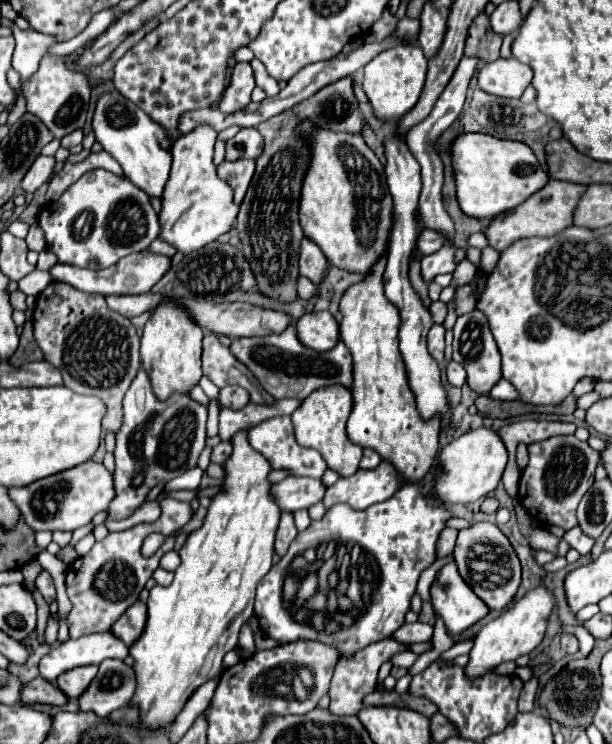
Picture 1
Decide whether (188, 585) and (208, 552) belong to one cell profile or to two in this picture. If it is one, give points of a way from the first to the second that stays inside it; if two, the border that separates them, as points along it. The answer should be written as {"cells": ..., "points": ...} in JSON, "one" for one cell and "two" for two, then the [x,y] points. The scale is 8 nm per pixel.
{"cells":"one","points":[[200,568]]}

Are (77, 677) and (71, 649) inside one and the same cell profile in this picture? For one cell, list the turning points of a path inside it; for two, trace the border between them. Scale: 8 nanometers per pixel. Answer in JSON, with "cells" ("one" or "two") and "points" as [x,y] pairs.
{"cells":"two","points":[[55,683],[56,678],[60,674],[72,668],[90,664],[99,665]]}

